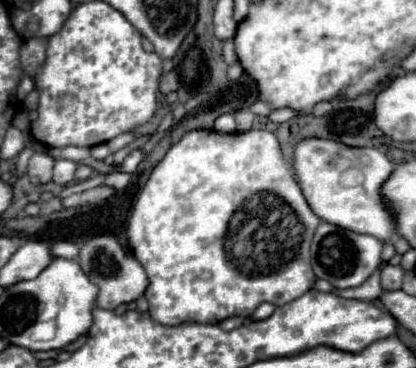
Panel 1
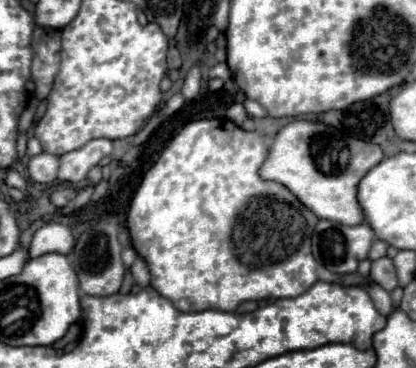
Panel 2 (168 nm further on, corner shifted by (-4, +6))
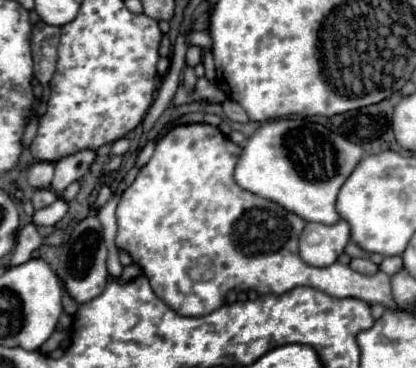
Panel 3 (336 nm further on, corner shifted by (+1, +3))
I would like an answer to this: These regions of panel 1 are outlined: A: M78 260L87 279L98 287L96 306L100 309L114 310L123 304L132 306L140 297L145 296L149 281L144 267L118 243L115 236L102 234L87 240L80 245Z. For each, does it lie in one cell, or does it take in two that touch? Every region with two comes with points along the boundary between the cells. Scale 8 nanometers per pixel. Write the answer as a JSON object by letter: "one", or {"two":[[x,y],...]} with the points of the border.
{"A":"one"}

